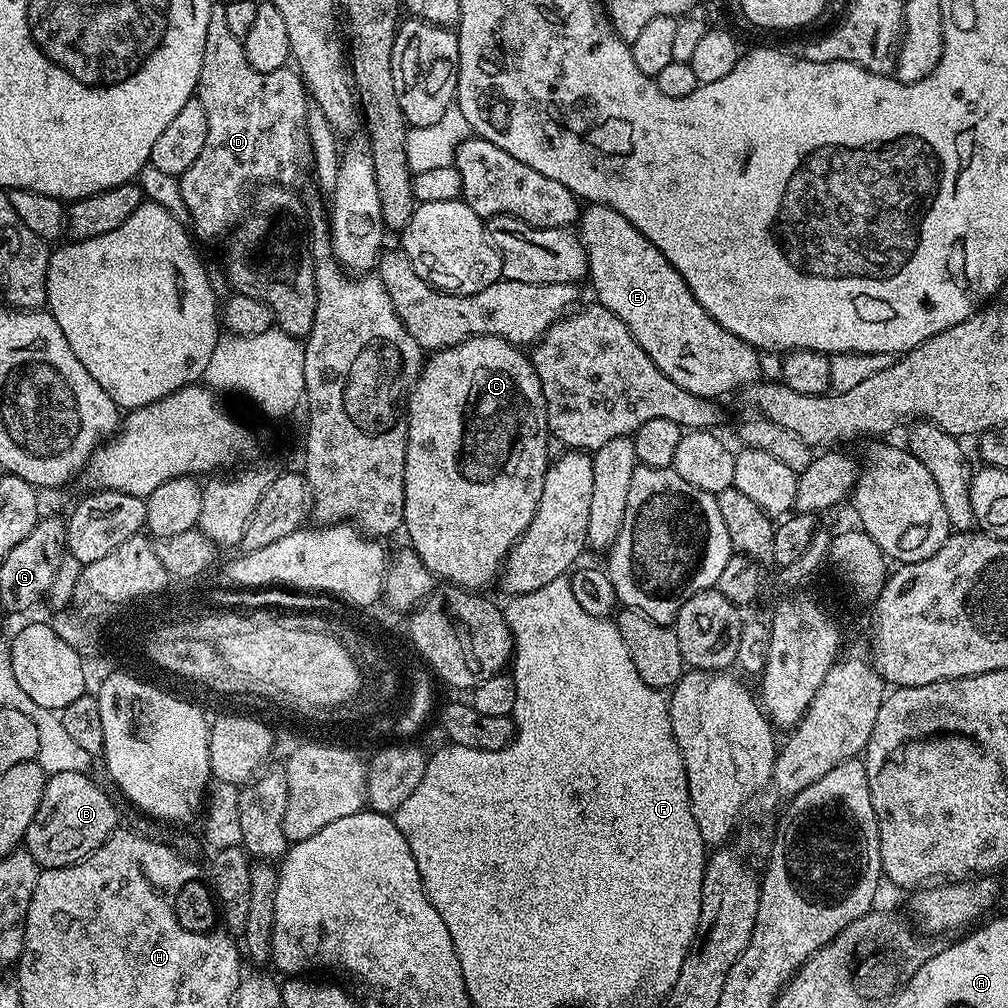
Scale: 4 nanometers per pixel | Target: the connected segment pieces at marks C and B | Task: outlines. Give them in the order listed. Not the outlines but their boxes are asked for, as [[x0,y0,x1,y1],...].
[[403,336,550,590],[24,772,116,869]]

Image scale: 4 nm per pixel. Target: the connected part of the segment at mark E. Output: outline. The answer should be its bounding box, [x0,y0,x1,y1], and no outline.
[578,204,761,398]

